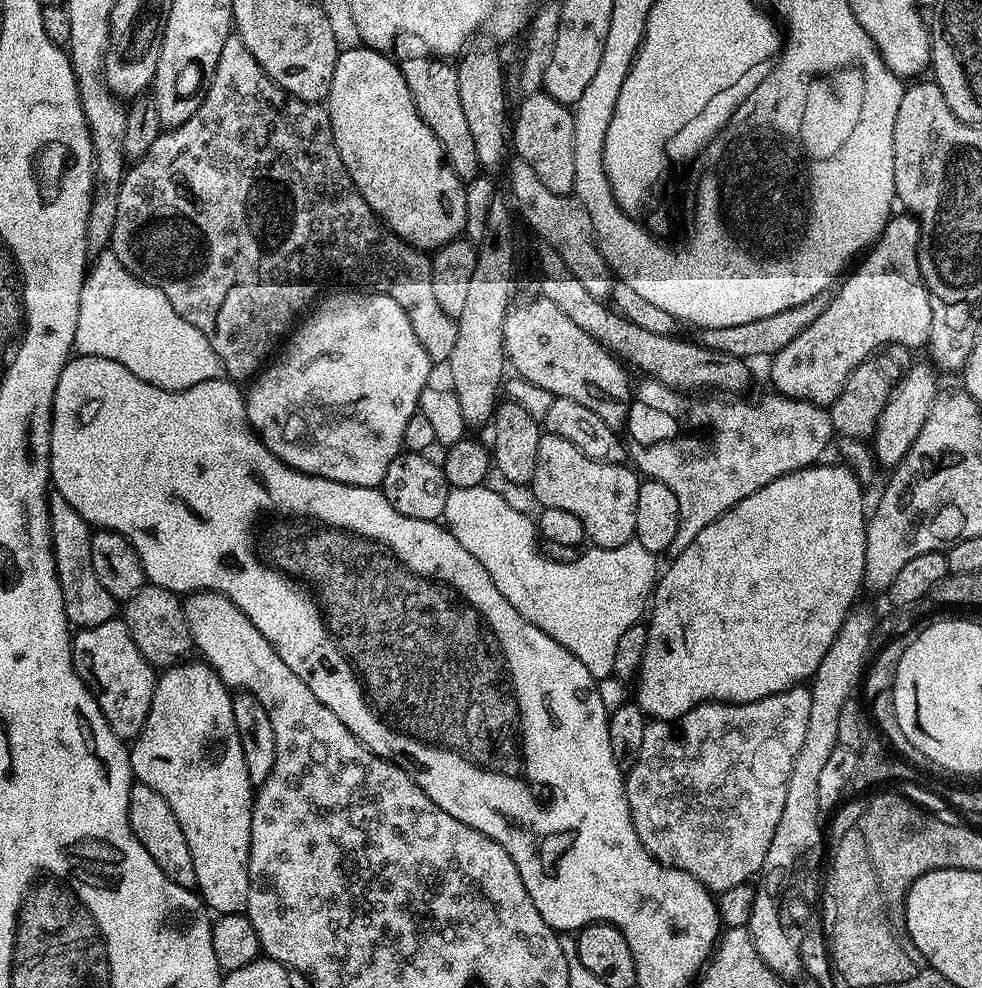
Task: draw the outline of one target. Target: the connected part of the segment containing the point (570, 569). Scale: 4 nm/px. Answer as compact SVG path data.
M484 484L469 488L453 488L446 498L446 510L442 517L449 532L462 542L462 547L469 554L474 554L478 562L482 562L482 570L490 574L490 582L498 586L502 598L526 618L542 634L550 634L558 646L566 646L586 670L590 670L592 679L603 682L613 675L614 654L617 653L618 638L630 626L641 623L643 614L650 604L650 597L658 583L657 557L646 546L642 546L635 538L626 541L622 546L613 548L589 547L589 552L581 551L576 559L557 564L547 554L536 556L536 540L538 528L520 508L515 508L504 496L499 496L494 489Z

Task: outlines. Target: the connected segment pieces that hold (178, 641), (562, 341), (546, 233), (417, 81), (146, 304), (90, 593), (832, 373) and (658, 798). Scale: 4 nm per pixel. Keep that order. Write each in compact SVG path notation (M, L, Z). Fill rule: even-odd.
M145 583L144 587L138 590L138 594L134 594L134 598L123 601L122 619L140 653L157 670L181 663L193 651L181 597L162 586Z
M537 295L535 299L524 300L521 304L513 303L506 314L504 355L511 371L526 382L548 390L554 398L558 396L570 398L570 402L578 402L578 406L594 410L594 414L598 414L598 418L602 418L606 426L617 430L623 429L628 418L630 403L630 384L628 388L628 376L624 373L625 365L597 340L590 338L586 330L574 326L574 322L570 322L570 318L566 318L566 314L562 314L562 310L554 306L554 302L541 295Z
M518 158L513 159L513 164L511 161L507 165L507 176L509 188L507 191L514 201L519 219L521 216L540 235L539 239L543 243L554 246L554 250L558 250L558 255L562 258L562 262L566 262L570 274L574 274L574 278L578 278L578 282L582 282L582 286L586 286L590 294L594 294L599 300L607 301L612 295L614 273L608 267L600 247L596 245L594 226L590 222L590 214L586 214L586 206L582 206L582 202L576 199L575 195L554 194L554 190L546 187L539 180L538 174L534 174L534 169L526 166L526 162Z
M431 54L412 56L409 60L399 61L402 74L406 78L406 86L410 86L410 94L414 98L414 106L418 114L434 130L434 138L442 146L448 164L459 180L469 181L481 175L482 169L478 162L478 154L474 147L472 132L466 123L462 110L462 101L458 95L458 74L447 59L437 58Z
M105 250L91 261L84 277L80 305L78 306L78 326L76 327L75 351L82 356L110 358L114 362L122 362L130 374L138 374L142 382L150 382L162 390L181 392L190 386L198 386L198 382L219 380L222 376L222 365L218 354L206 342L202 330L190 326L174 306L170 306L170 298L162 294L154 286L142 282L111 250Z
M53 491L48 498L48 517L50 518L50 530L52 531L52 553L56 563L56 577L62 590L64 599L64 612L68 615L69 625L77 629L102 626L102 622L113 619L118 612L118 602L98 582L98 574L94 574L94 562L90 562L90 542L93 529L62 498L62 494Z
M896 214L889 219L884 231L867 249L868 258L861 259L860 266L851 269L852 277L835 289L830 306L826 306L826 310L822 310L822 314L818 314L818 318L814 318L814 322L802 330L788 346L783 346L782 350L778 350L776 355L771 357L772 384L777 393L789 396L792 400L806 400L811 404L831 406L838 394L842 394L850 374L877 350L887 349L889 344L900 344L906 350L923 349L927 345L932 311L928 287L924 285L920 273L919 224L914 216L903 215Z
M797 686L756 702L699 704L677 720L645 723L642 746L624 782L632 825L642 846L658 862L690 874L713 894L730 890L730 886L747 885L759 873L774 830L778 830L790 770L798 750L802 750L809 718L810 691Z

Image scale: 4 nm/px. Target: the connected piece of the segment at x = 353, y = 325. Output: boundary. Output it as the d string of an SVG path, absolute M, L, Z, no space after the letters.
M367 290L340 291L344 292L336 292L333 296L325 295L295 325L294 331L287 337L286 343L279 349L275 359L247 385L249 388L244 392L244 405L252 431L282 463L288 464L299 472L321 476L334 482L363 488L380 488L386 478L386 466L390 466L390 462L394 462L396 455L404 448L406 422L410 422L410 418L420 407L420 395L424 388L429 387L428 375L434 368L434 362L428 357L426 350L422 350L422 342L418 342L418 334L414 334L414 326L410 326L410 318L406 318L406 310L402 310L402 306L394 302L394 298Z

